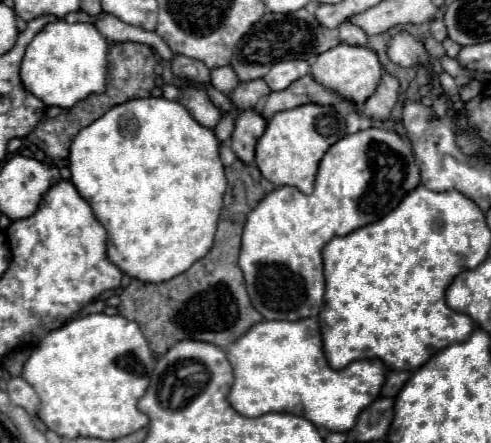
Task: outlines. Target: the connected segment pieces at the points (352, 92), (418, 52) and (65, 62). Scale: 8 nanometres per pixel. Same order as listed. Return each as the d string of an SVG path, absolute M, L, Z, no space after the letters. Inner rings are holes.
M339 44L339 46L323 52L321 56L317 56L315 64L311 66L311 76L315 78L315 82L325 86L327 90L331 90L331 92L339 94L341 98L359 106L375 92L375 88L383 76L383 70L381 70L379 58L373 50L369 50L365 46Z
M399 32L389 42L389 58L399 66L417 66L417 64L429 64L429 56L425 54L423 44L413 38L409 32Z
M55 20L47 24L27 46L21 64L21 80L25 88L47 106L71 108L89 94L105 92L107 76L107 42L93 24Z

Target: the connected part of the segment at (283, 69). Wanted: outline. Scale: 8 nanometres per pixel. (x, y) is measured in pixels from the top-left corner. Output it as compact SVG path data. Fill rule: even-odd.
M283 60L273 64L269 76L263 80L271 90L285 90L291 82L299 80L305 74L309 74L309 64L305 60Z

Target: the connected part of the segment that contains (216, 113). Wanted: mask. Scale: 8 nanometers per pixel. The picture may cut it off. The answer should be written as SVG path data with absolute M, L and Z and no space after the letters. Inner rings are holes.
M183 88L183 94L181 94L181 104L185 104L189 108L189 112L193 114L193 118L207 126L207 128L215 128L219 118L221 118L221 110L209 102L205 90L199 90L199 88Z

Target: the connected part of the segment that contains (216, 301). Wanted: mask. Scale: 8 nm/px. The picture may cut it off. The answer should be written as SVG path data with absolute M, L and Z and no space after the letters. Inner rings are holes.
M235 160L225 168L227 174L227 194L223 212L219 218L215 244L209 254L195 262L187 272L161 282L161 284L145 284L139 280L131 280L131 284L121 292L119 314L129 320L137 320L149 346L157 354L165 354L175 342L181 340L201 340L215 344L219 348L229 348L237 338L241 338L253 324L261 322L263 316L249 304L249 296L245 292L245 280L241 276L241 268L237 264L237 252L241 248L241 232L247 220L247 214L259 204L259 200L271 192L275 186L267 182L257 166L243 164ZM145 292L145 298L143 298ZM147 292L157 296L147 298Z

